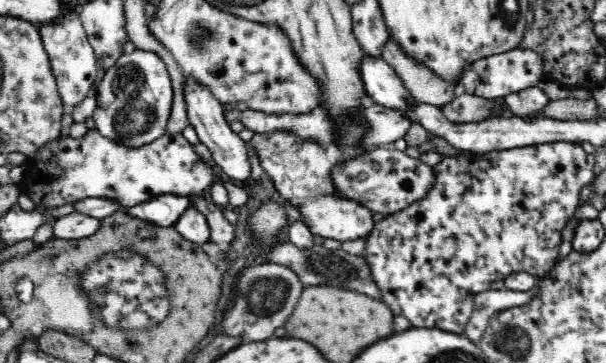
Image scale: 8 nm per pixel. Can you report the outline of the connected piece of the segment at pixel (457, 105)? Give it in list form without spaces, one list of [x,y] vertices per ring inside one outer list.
[[[459,93],[457,98],[451,100],[445,108],[440,108],[440,110],[452,124],[475,123],[491,119],[492,109],[498,106],[498,102],[501,107],[506,106],[504,98],[487,99]]]

